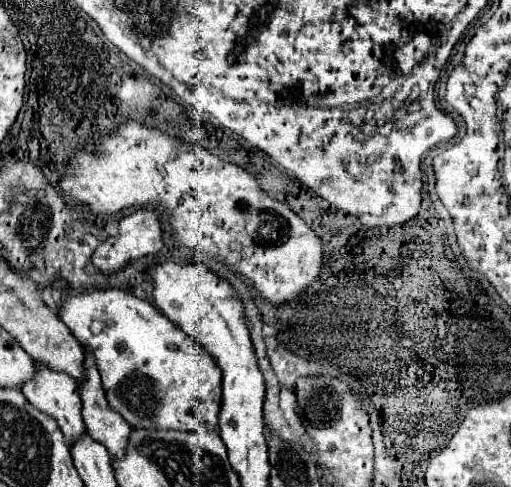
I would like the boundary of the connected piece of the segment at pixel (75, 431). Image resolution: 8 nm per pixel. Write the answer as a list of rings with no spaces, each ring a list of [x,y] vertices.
[[[36,364],[36,380],[32,380],[32,384],[26,384],[22,388],[22,394],[40,412],[44,412],[52,420],[56,420],[56,424],[62,430],[68,446],[76,444],[76,440],[80,440],[84,436],[86,426],[84,426],[84,420],[82,420],[82,398],[80,398],[76,382],[72,382],[72,378],[68,378],[64,372],[62,374],[60,372],[52,372],[48,368]]]

